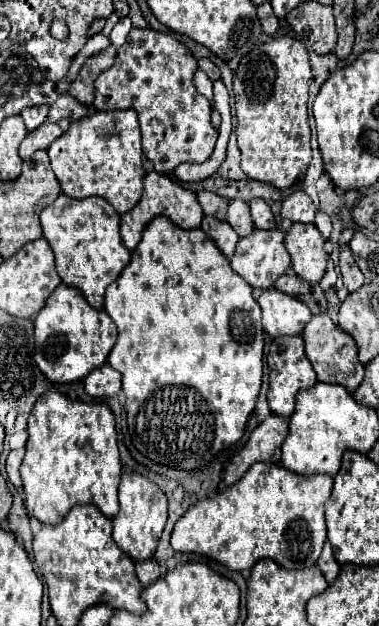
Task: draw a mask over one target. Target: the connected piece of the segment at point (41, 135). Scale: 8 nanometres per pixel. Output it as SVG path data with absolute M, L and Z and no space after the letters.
M43 123L39 129L35 129L35 131L31 131L25 139L23 139L23 143L21 143L21 147L19 147L19 157L25 161L25 159L29 159L35 151L39 151L39 149L47 149L57 137L61 137L65 133L65 129L63 129L63 123Z

